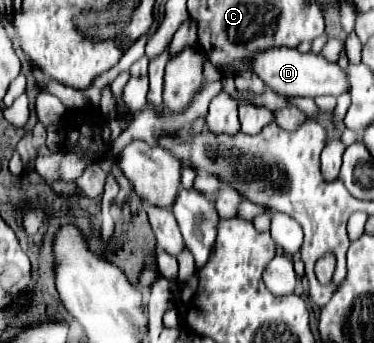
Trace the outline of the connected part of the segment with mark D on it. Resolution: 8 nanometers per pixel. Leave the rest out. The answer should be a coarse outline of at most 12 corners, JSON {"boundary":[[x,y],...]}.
{"boundary":[[268,47],[250,71],[276,95],[338,97],[348,75],[322,55]]}

